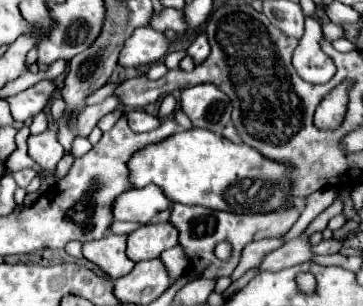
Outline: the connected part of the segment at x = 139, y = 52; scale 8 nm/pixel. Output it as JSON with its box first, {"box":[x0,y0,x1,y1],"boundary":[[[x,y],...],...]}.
{"box":[118,26,170,68],"boundary":[[[150,26],[136,28],[134,34],[124,42],[118,64],[124,68],[150,66],[158,62],[162,56],[166,56],[168,48],[170,44],[162,32],[156,32]]]}

